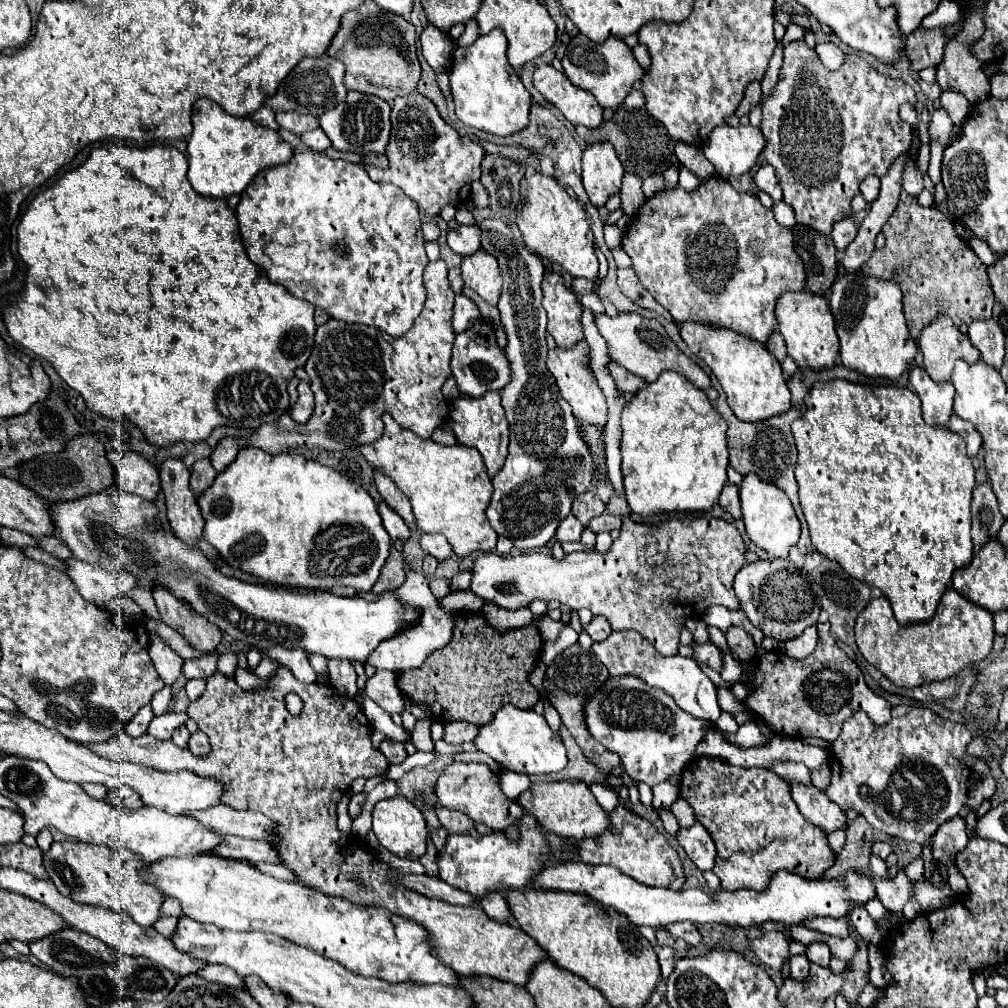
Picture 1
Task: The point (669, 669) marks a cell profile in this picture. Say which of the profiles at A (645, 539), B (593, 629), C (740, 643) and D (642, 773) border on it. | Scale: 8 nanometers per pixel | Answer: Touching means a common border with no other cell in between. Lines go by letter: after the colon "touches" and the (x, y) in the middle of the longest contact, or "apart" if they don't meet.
A: touches (648, 640)
B: touches (604, 639)
C: apart
D: touches (663, 691)

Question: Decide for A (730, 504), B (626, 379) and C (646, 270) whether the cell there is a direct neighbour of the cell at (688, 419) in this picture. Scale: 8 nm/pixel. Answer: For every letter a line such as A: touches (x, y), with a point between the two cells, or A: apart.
A: touches (721, 492)
B: touches (637, 390)
C: apart

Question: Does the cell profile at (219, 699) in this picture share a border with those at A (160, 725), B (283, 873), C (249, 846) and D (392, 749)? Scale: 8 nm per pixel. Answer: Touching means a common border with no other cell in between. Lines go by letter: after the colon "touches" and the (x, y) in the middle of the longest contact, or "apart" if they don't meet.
A: touches (157, 738)
B: touches (291, 870)
C: touches (278, 853)
D: touches (384, 755)

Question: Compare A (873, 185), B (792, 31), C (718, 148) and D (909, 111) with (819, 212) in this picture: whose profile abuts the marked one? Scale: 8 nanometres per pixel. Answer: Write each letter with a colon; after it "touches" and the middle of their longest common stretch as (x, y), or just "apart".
A: touches (865, 178)
B: touches (793, 40)
C: touches (765, 139)
D: touches (904, 119)

